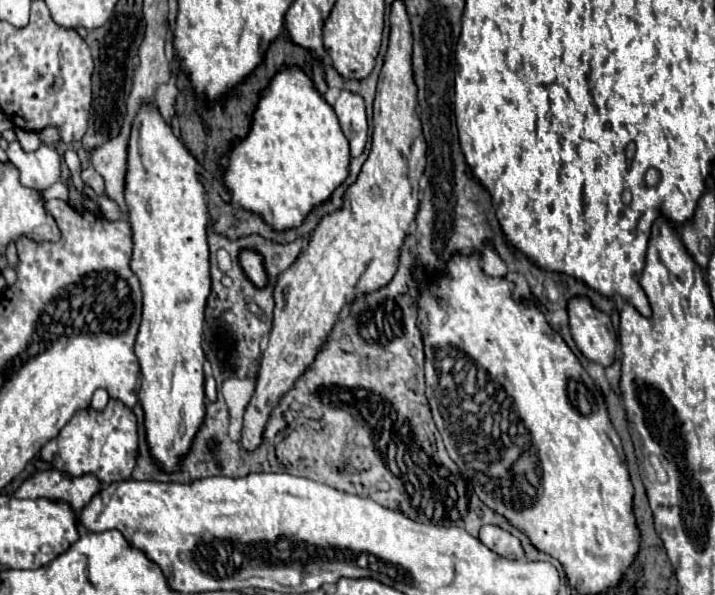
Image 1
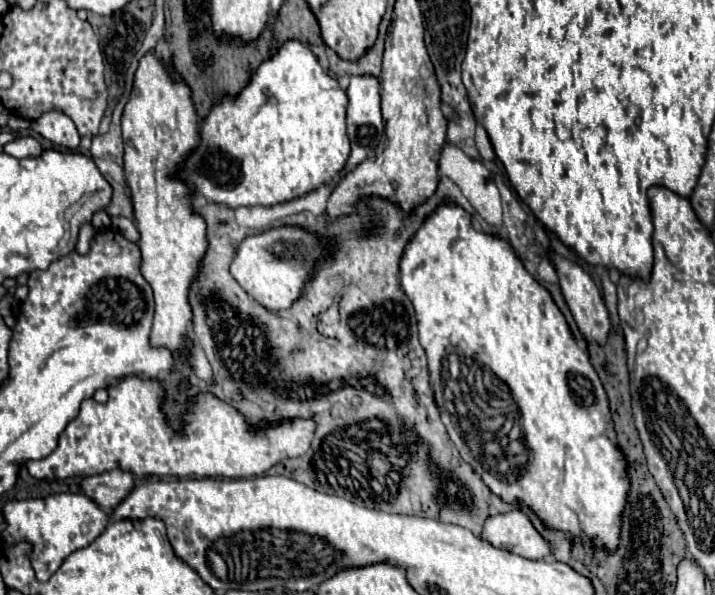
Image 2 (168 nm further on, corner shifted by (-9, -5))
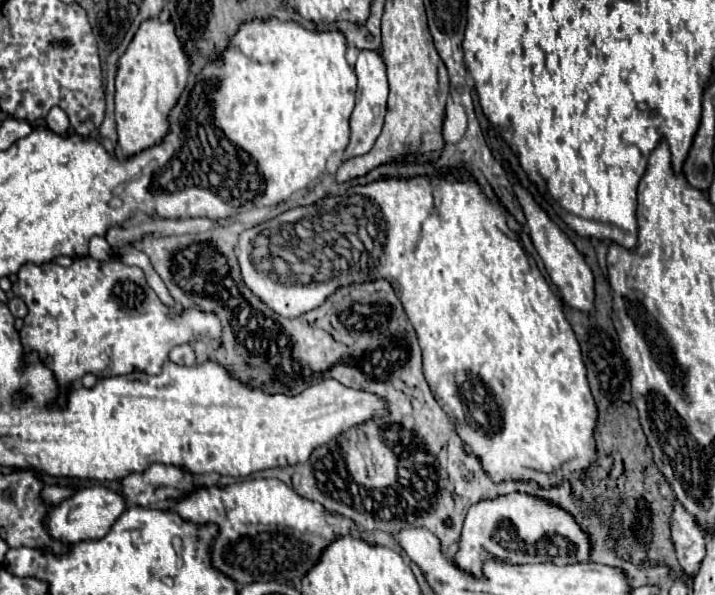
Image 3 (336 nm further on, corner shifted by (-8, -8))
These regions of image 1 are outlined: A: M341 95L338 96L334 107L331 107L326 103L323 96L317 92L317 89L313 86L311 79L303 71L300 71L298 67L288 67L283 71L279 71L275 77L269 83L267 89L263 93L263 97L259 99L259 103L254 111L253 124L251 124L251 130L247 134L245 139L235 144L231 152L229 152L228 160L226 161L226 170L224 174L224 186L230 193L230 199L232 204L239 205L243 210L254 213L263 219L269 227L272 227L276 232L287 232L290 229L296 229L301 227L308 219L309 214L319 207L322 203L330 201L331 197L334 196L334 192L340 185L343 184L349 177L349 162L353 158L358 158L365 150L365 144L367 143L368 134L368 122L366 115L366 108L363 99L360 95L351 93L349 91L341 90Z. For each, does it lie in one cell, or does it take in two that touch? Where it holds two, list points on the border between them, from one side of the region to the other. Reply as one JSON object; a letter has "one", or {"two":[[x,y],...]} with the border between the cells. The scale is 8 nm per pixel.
{"A":{"two":[[332,107],[340,128],[348,141],[349,151],[352,156]]}}

